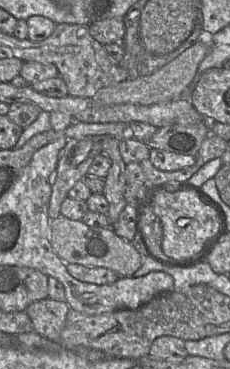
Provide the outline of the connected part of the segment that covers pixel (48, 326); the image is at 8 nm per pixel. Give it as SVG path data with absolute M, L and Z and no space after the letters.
M49 297L31 303L26 312L33 329L38 334L53 342L59 342L70 307L66 301L58 301Z

